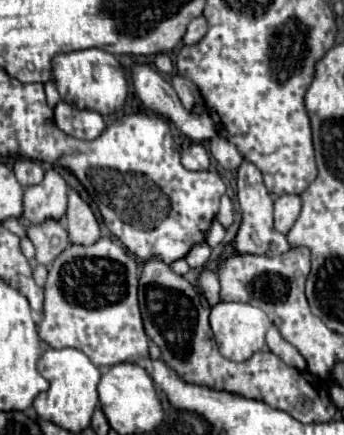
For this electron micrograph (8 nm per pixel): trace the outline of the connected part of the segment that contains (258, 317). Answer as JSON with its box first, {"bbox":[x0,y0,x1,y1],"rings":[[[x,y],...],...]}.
{"bbox":[211,301,271,361],"rings":[[[221,301],[211,309],[211,329],[213,329],[215,341],[219,345],[221,355],[231,361],[245,361],[253,353],[261,351],[265,347],[265,333],[269,329],[269,325],[271,325],[269,317],[259,307],[253,307],[247,303]]]}

